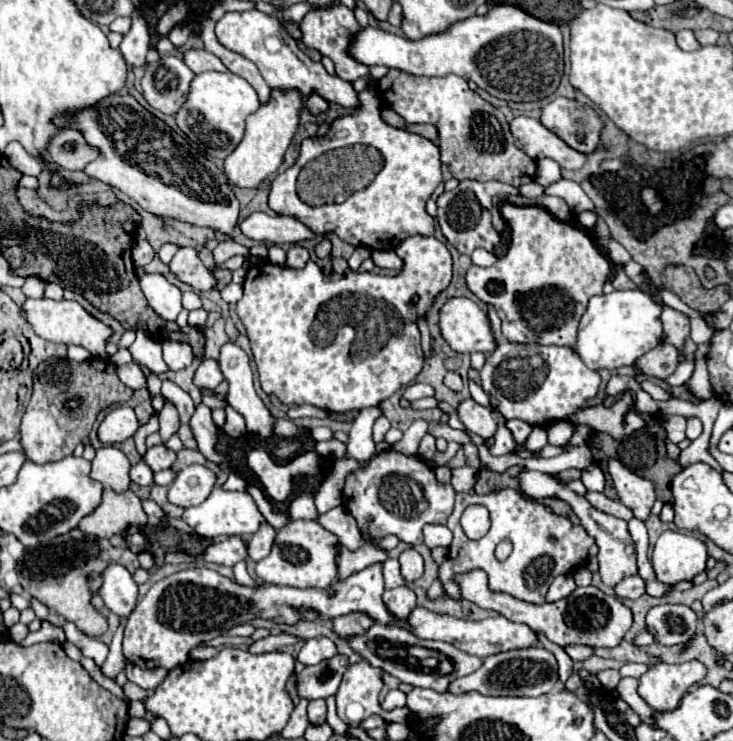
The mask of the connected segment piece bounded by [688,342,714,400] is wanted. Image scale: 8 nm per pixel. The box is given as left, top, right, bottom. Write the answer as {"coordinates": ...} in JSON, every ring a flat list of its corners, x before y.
{"coordinates":[[710,342,698,344,698,350,696,350,696,370,694,370,694,376,688,380,690,390,700,400,708,400,708,398,714,396,712,386,708,382,708,372,706,372,706,354,708,354,708,350,710,350]]}

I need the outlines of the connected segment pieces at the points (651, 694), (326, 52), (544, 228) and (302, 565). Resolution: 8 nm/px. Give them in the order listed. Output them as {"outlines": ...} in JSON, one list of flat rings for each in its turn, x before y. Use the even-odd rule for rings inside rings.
{"outlines":[[[690,660,676,666,660,662,650,666,650,670,640,678,638,694,654,712,676,710,676,706,680,706,680,698,704,676,706,666,700,660]],[[334,4,330,10,312,10,304,16,304,20,300,22,302,28,302,42,306,48,318,50,322,56,328,56,334,66,336,66,336,74,342,80,348,78,364,78,370,74,368,66,360,66,360,62,356,62,356,58,352,58,352,54,348,54,348,38,352,38,352,34,356,34,356,30,360,30,360,24,354,18,354,12,348,10,342,4]],[[502,204,500,210,512,230,510,248,490,268,472,266,466,272,468,288,482,302,496,308,508,342,576,348,580,318,588,308,588,300,602,294,610,260,584,230,552,218,544,208]],[[292,520,274,540,270,556,256,564,256,574,266,584,294,586,294,588,328,588,336,578,336,550,340,540,328,532,318,520]]]}

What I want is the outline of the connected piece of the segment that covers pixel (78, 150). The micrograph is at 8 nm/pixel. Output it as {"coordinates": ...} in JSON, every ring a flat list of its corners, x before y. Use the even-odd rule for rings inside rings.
{"coordinates":[[62,130,50,140,48,154,50,160,64,170,84,170,84,166,92,162,100,150,92,150,92,146,84,142,80,130]]}

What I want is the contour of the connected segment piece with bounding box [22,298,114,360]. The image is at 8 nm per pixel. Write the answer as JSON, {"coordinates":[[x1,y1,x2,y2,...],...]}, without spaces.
{"coordinates":[[28,298,26,304,22,306,22,312,24,312,26,320,34,326,36,334,42,336,44,340,62,342,62,344,78,344,78,346,84,346,92,354,92,358,108,360,106,344,108,344,108,338,114,334,114,330,110,326,106,326,102,320,98,320,96,316,92,316,90,312,86,312,78,302]]}

